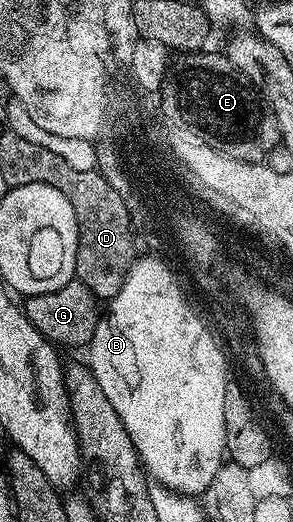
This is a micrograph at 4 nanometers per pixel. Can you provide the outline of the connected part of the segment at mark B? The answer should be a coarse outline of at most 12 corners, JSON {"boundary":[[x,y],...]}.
{"boundary":[[143,261],[89,346],[144,470],[225,464],[227,357]]}

